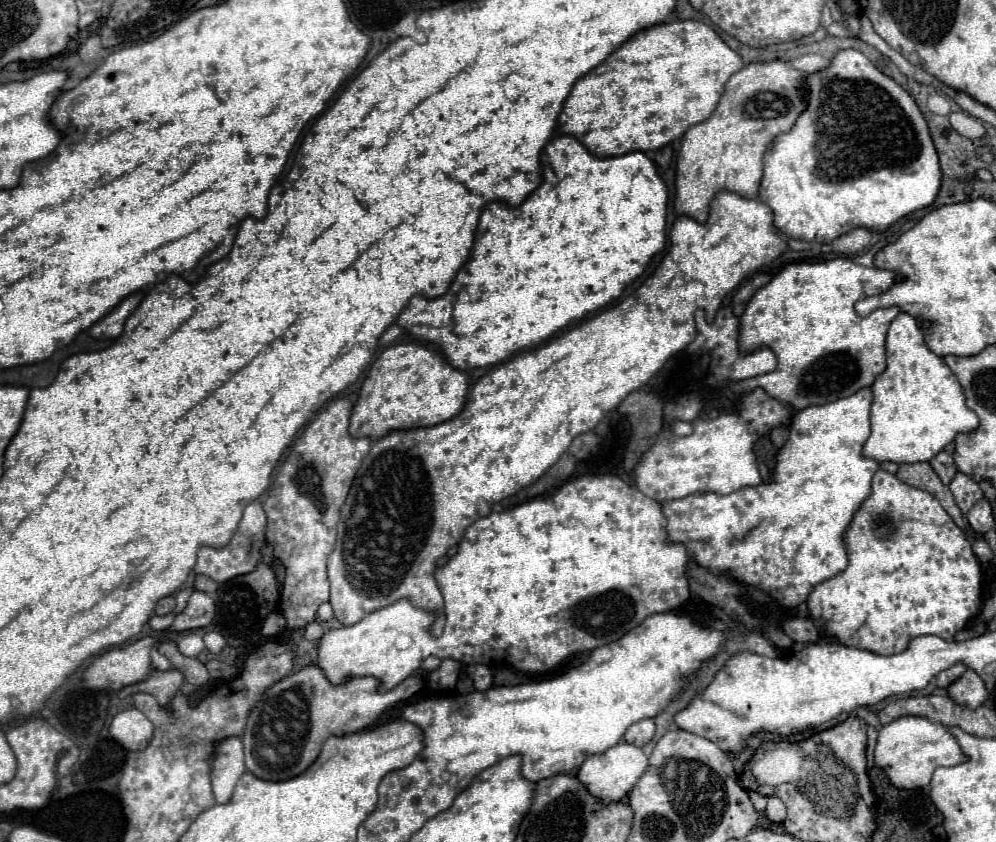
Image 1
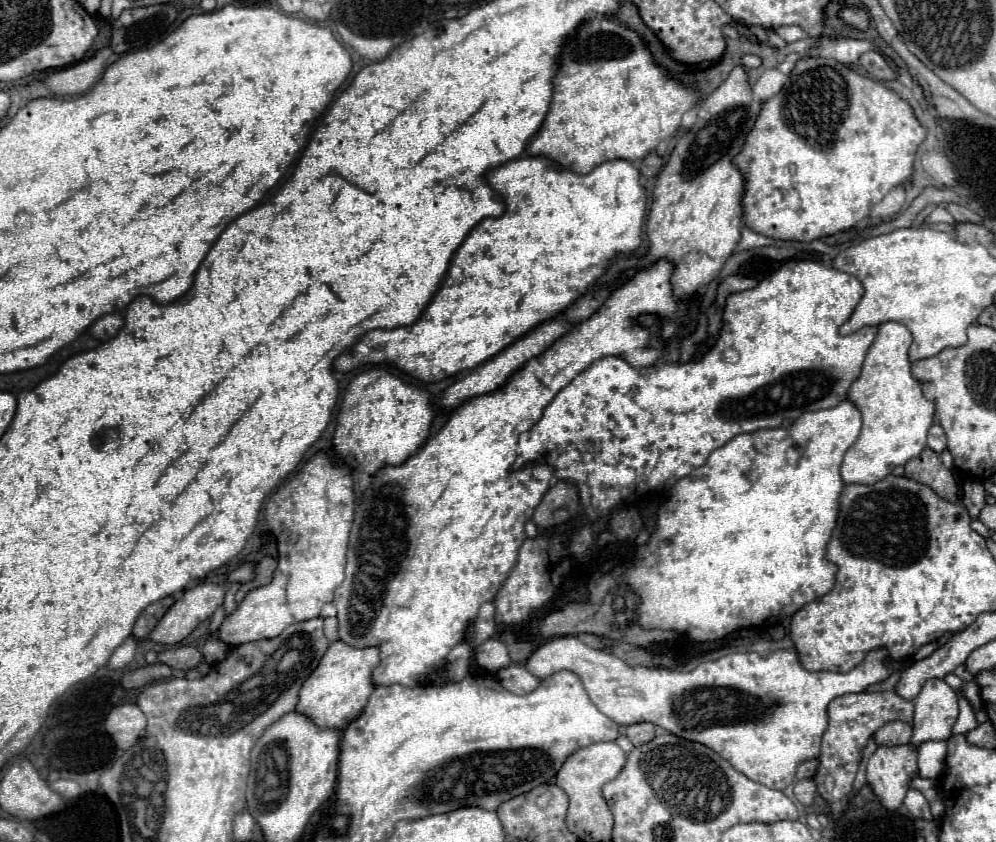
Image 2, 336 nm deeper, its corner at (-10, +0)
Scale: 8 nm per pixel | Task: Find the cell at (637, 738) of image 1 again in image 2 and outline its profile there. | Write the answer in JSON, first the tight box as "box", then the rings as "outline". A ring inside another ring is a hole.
{"box":[625,723,655,745],"outline":[[[635,723],[635,725],[629,725],[625,729],[625,735],[629,737],[629,741],[633,745],[641,745],[641,743],[647,743],[655,737],[655,725],[651,723]]]}

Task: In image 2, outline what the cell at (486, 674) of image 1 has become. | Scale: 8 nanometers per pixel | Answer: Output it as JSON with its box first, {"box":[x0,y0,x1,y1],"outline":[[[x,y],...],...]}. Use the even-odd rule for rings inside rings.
{"box":[497,665,541,695],"outline":[[[509,665],[509,667],[501,669],[497,673],[497,679],[501,681],[501,685],[507,691],[511,691],[515,695],[531,693],[531,691],[535,691],[541,685],[541,679],[531,675],[523,665]]]}

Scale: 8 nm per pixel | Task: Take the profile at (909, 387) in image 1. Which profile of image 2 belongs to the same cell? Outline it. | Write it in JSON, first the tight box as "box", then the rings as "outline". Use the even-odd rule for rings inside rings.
{"box":[841,323,933,485],"outline":[[[883,323],[877,327],[875,341],[871,343],[867,357],[861,367],[861,375],[853,381],[851,389],[847,391],[847,399],[861,411],[863,425],[859,439],[847,449],[843,463],[841,463],[841,479],[845,485],[849,483],[863,483],[863,485],[873,485],[875,481],[881,481],[887,477],[897,465],[905,465],[909,459],[917,457],[925,447],[927,447],[927,431],[933,423],[933,403],[923,397],[919,381],[911,377],[911,363],[907,357],[909,345],[913,337],[909,329],[901,323]]]}

